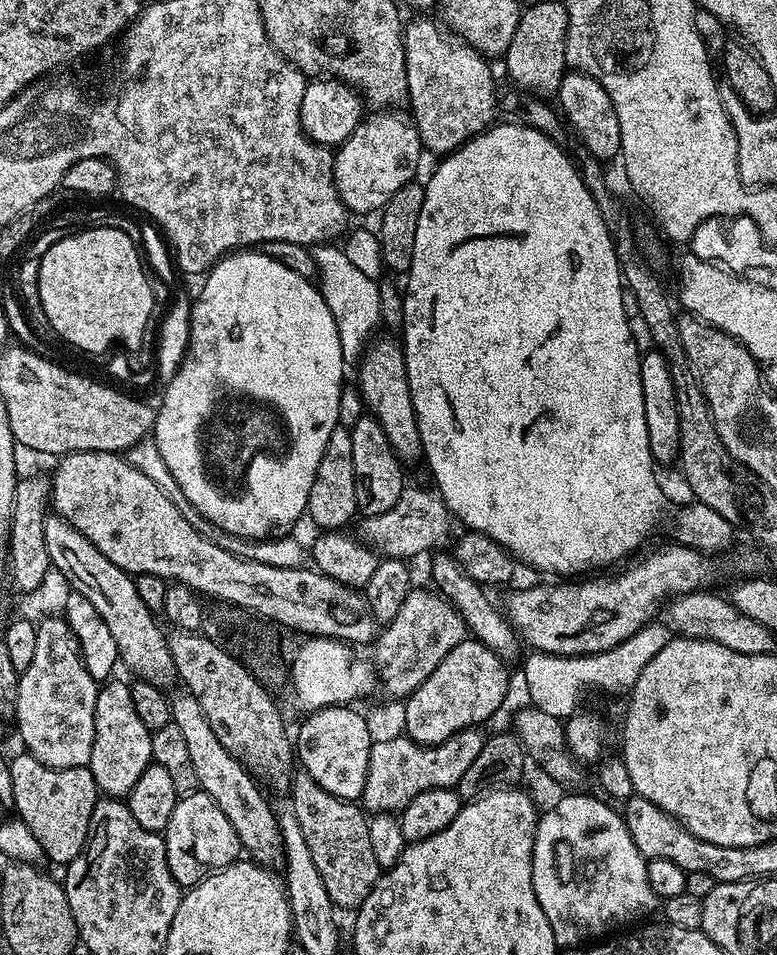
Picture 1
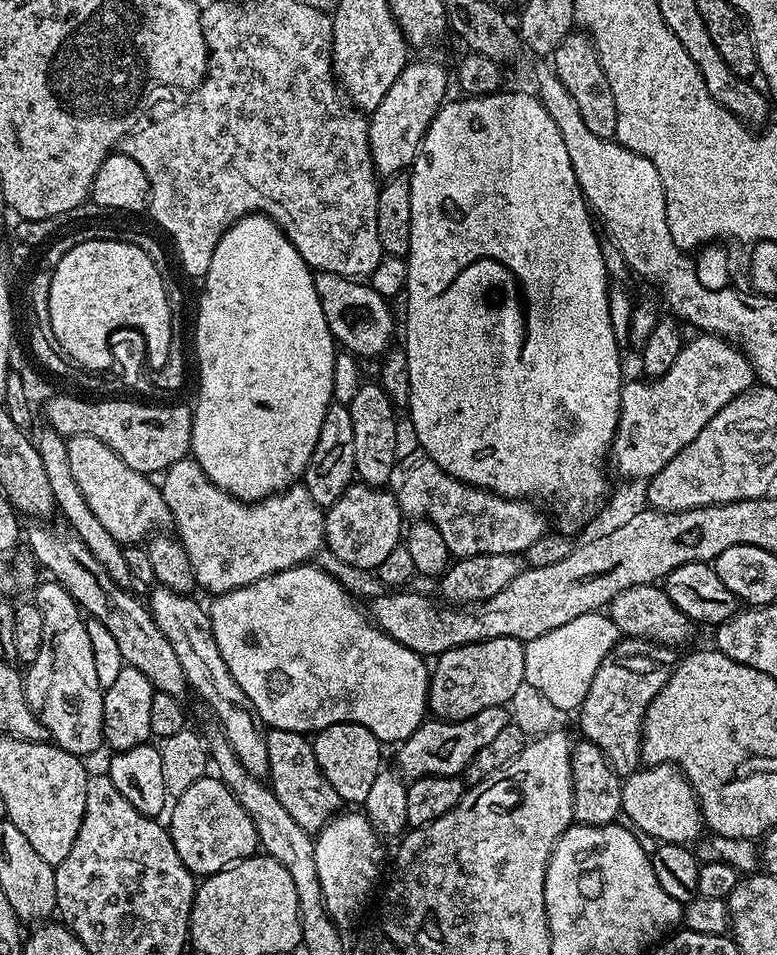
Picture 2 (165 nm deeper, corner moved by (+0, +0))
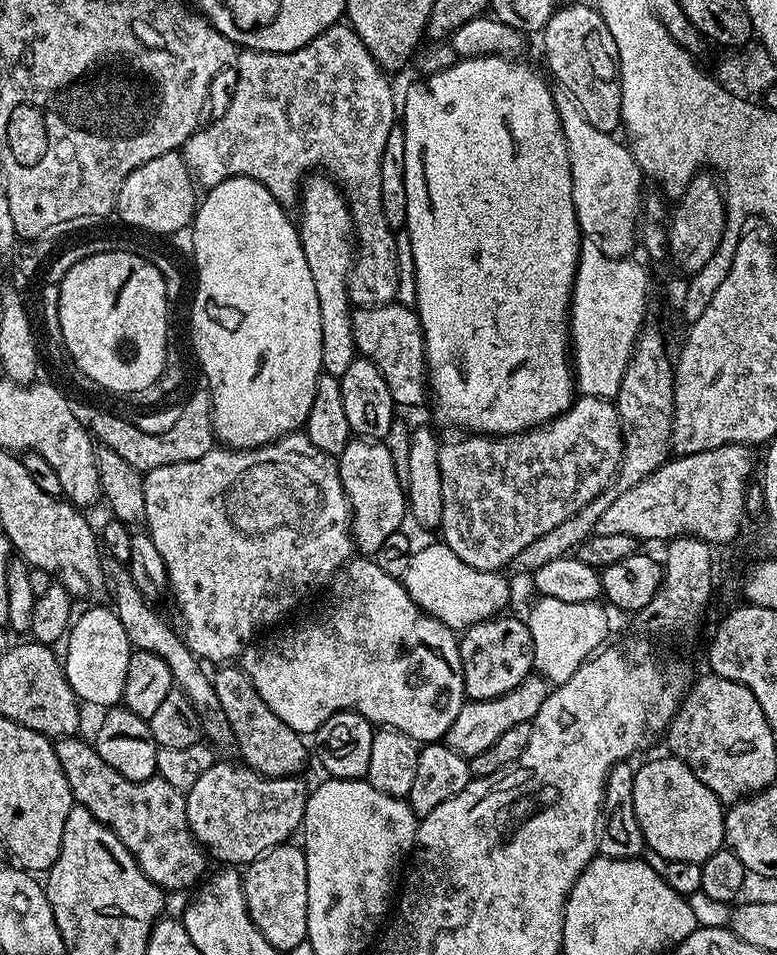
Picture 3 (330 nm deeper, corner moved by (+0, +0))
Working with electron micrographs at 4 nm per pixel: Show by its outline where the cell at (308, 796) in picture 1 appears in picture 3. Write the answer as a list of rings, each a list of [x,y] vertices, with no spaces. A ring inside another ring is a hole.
[[[243,667],[217,668],[220,669],[212,676],[214,694],[218,694],[218,702],[222,702],[222,714],[226,714],[226,722],[230,722],[234,748],[240,751],[239,759],[262,776],[294,776],[303,773],[308,756],[310,760],[309,745],[308,748],[304,745],[305,737],[290,730],[290,726],[286,726],[286,722],[282,722],[282,718],[278,718],[278,714],[274,714],[266,702],[262,702],[262,694],[254,690],[254,682],[250,682]]]

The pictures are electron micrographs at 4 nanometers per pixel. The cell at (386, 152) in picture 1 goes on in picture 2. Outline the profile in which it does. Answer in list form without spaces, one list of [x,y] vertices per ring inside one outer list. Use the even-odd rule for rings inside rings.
[[[413,59],[404,67],[402,74],[398,74],[394,86],[390,86],[386,98],[382,98],[378,110],[370,114],[368,121],[370,154],[381,177],[387,178],[395,172],[411,169],[430,122],[446,103],[448,84],[450,88],[449,69],[447,72],[436,60]]]

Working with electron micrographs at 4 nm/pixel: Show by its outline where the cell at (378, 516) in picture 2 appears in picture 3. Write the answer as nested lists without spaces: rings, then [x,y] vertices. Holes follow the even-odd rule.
[[[353,438],[338,457],[338,474],[342,478],[342,486],[346,490],[348,504],[352,507],[352,542],[355,551],[360,554],[375,554],[378,546],[389,534],[401,531],[403,520],[406,520],[406,489],[398,484],[394,472],[390,450],[383,442],[367,438]]]

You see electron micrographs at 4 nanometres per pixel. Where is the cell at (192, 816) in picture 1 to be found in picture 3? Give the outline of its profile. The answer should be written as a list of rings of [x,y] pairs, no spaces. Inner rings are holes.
[[[212,764],[186,794],[186,818],[194,838],[213,861],[221,860],[218,862],[224,866],[247,866],[271,848],[291,841],[292,835],[301,831],[310,791],[309,785],[304,785],[299,775],[262,776],[253,768],[236,764]]]

